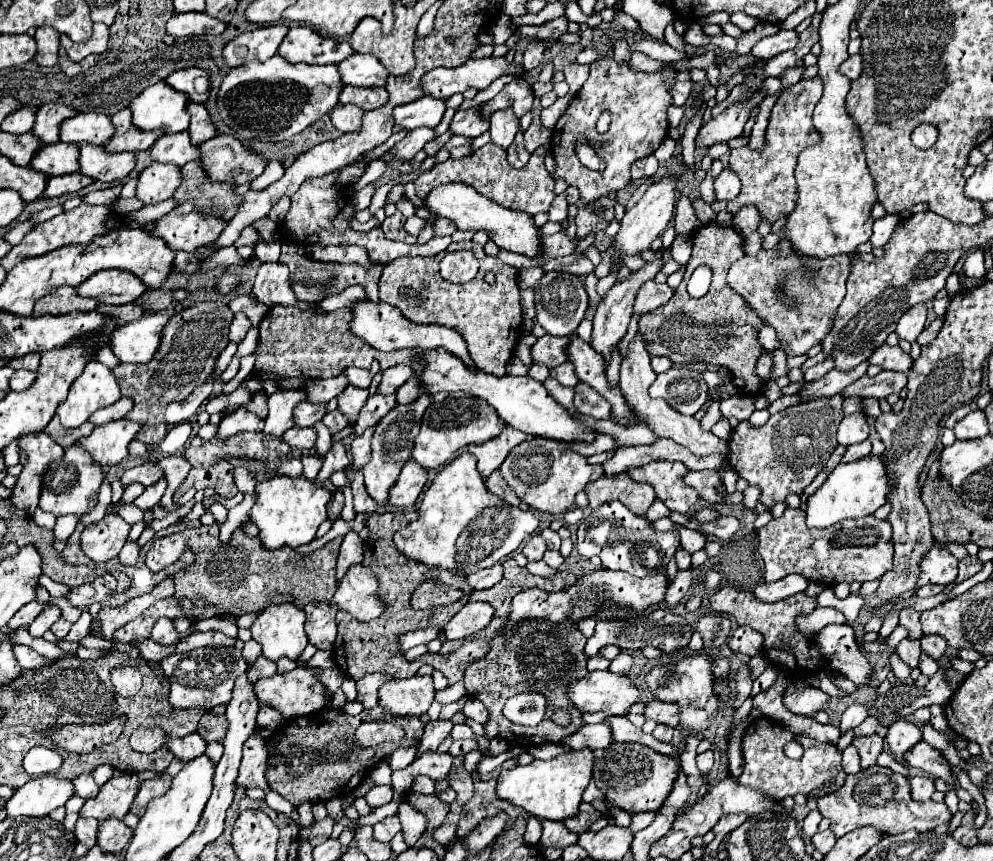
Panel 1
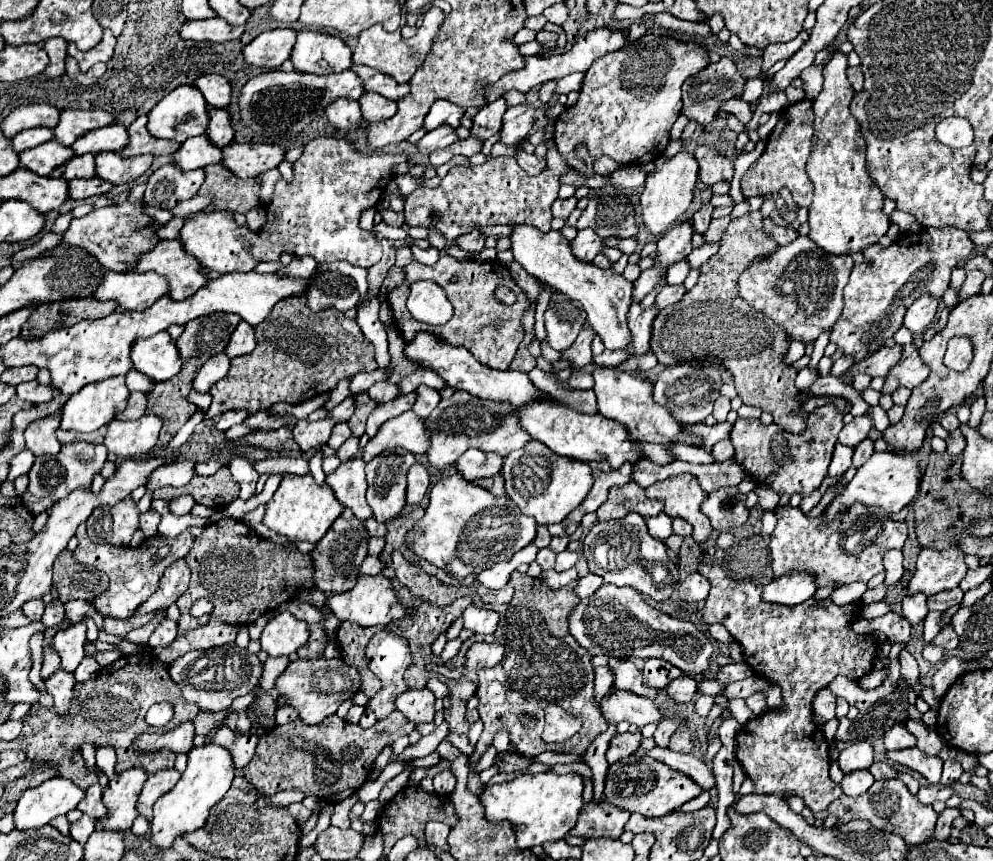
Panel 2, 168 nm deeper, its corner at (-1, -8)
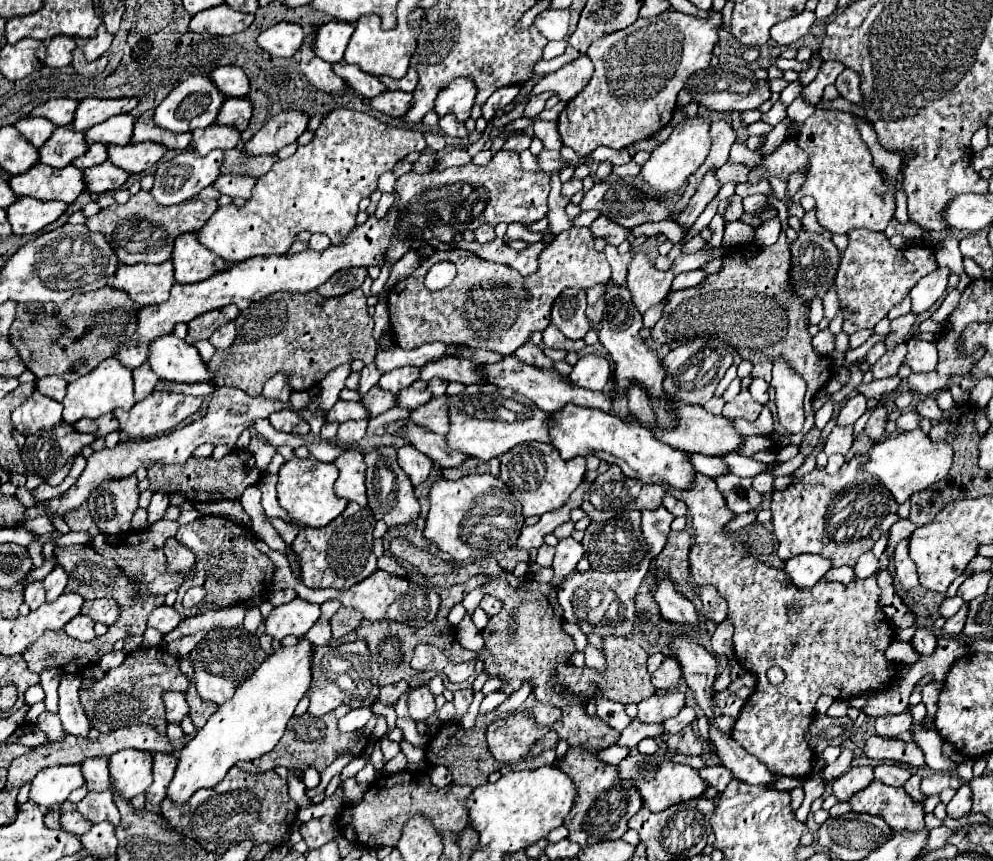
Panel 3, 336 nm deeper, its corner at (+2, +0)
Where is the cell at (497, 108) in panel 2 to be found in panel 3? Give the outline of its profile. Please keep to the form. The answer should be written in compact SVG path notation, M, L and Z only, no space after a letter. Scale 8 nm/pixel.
M506 85L506 87L498 89L498 91L492 93L490 99L482 105L482 117L484 117L486 121L490 121L490 119L494 117L494 113L496 113L498 109L504 109L506 105L510 105L510 103L518 97L518 93L520 93L520 87L518 87L518 85Z

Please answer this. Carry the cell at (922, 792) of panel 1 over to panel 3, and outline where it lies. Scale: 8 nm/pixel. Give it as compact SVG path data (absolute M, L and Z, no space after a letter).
M934 773L934 775L928 775L922 779L922 793L924 795L936 795L940 793L942 789L946 787L952 787L952 789L958 789L962 783L958 777L950 775L950 773Z

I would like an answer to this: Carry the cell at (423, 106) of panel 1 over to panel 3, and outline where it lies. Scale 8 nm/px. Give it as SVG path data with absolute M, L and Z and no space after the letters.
M458 77L448 85L448 89L440 91L440 97L436 99L436 113L442 117L446 113L454 113L460 117L460 121L466 121L470 117L470 109L474 105L476 97L476 85L474 81L466 77Z

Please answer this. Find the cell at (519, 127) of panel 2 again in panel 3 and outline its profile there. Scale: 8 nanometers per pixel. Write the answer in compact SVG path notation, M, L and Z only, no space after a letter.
M550 91L550 93L540 93L540 95L534 95L534 97L530 99L530 103L526 105L526 117L536 117L538 113L542 113L542 109L544 109L546 101L548 101L552 95L554 95L552 91Z

